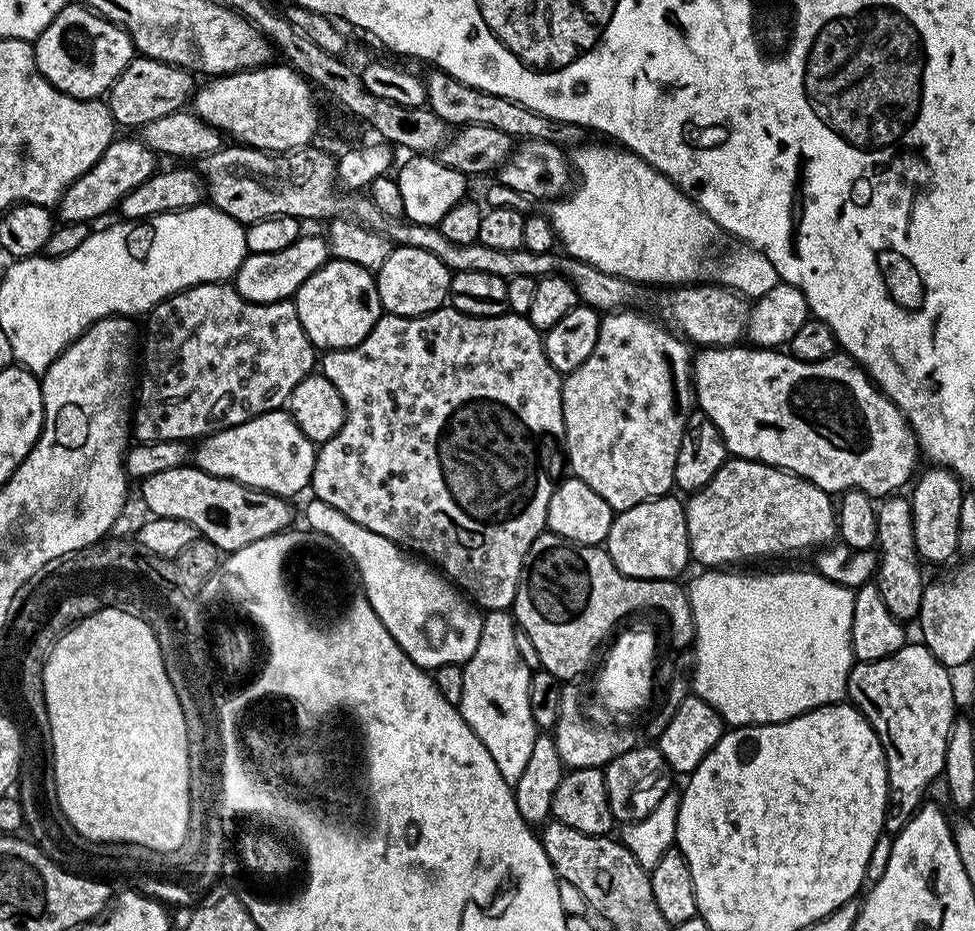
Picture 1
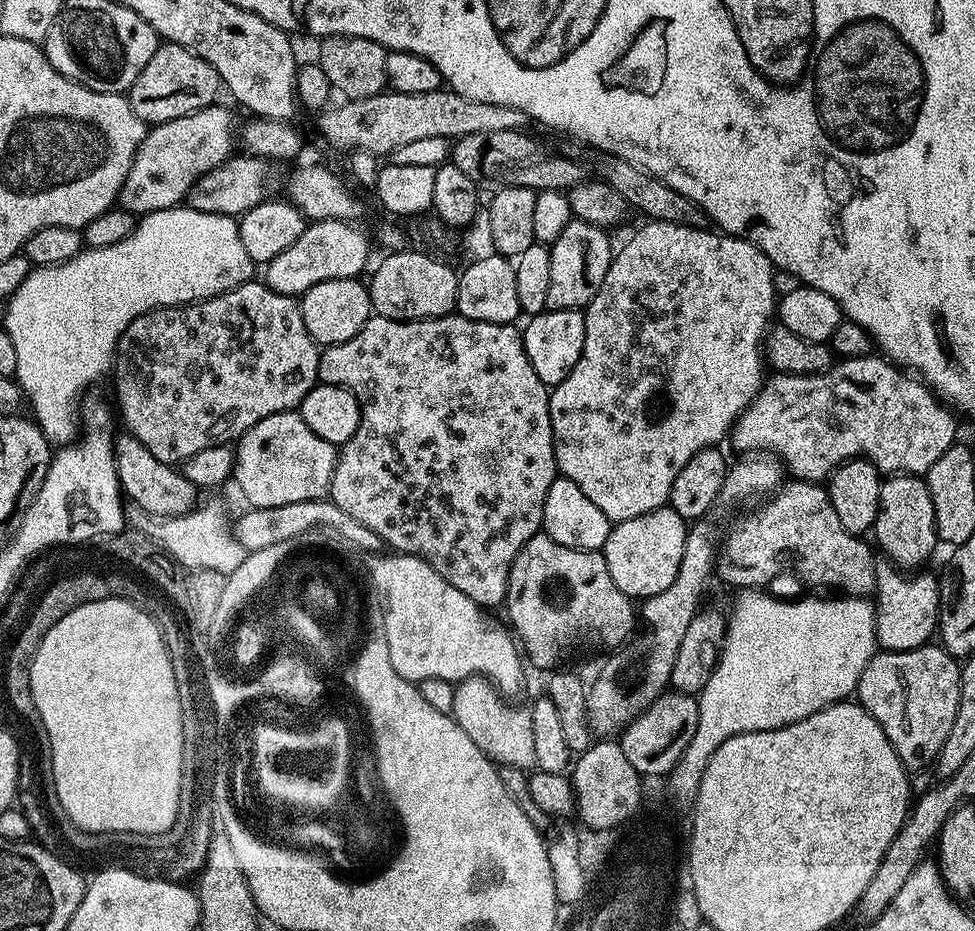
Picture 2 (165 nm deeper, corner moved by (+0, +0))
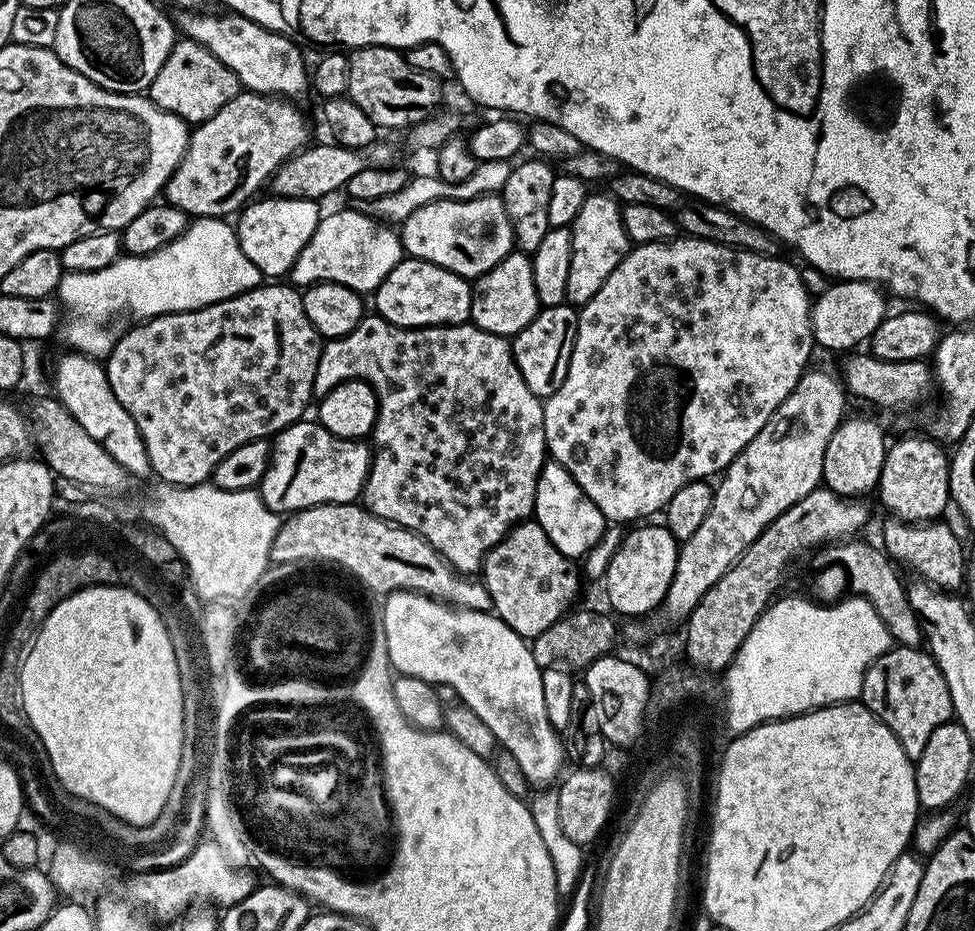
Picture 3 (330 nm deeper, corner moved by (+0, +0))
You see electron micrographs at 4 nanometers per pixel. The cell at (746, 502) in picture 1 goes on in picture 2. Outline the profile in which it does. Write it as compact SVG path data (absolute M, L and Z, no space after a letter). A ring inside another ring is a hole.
M793 479L777 488L763 504L764 508L750 513L745 520L738 521L729 530L728 536L726 532L716 557L714 572L717 577L721 576L735 590L760 590L779 574L780 568L796 568L797 574L816 588L841 588L844 591L841 593L852 598L868 598L875 593L874 566L877 557L872 556L868 549L868 544L864 541L867 539L848 532L846 526L838 522L838 514L830 502L827 487L816 482Z

